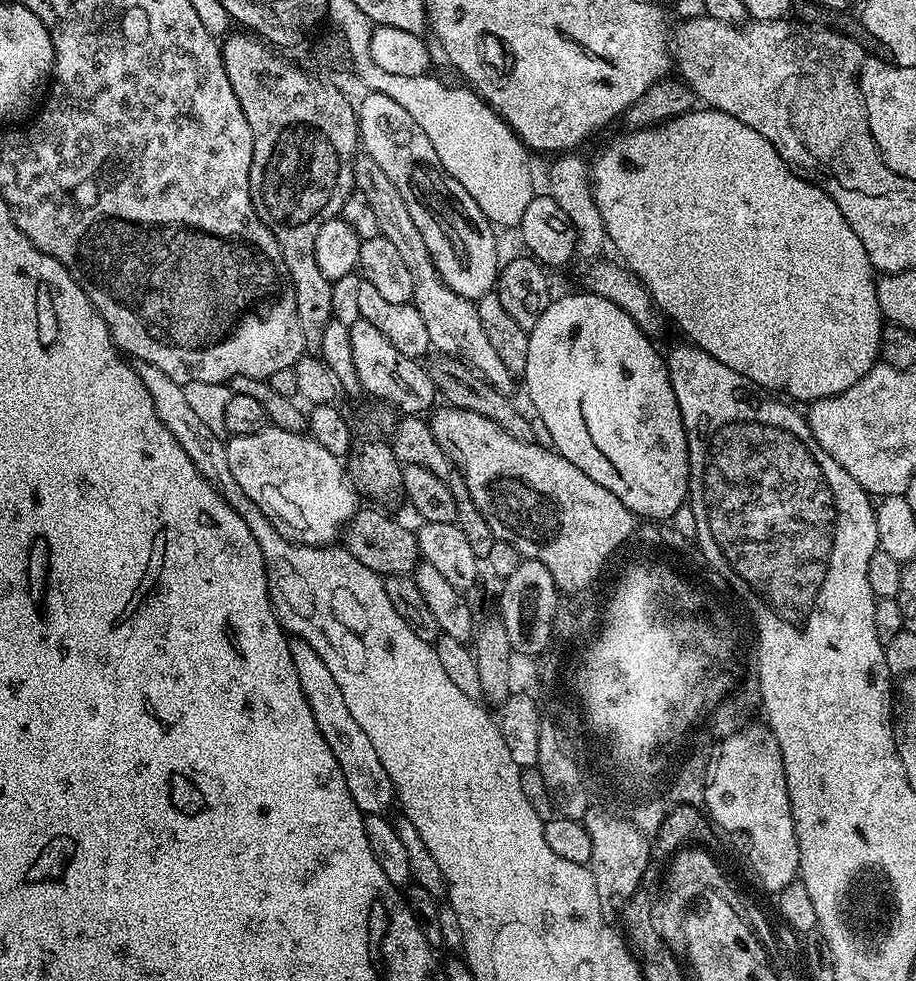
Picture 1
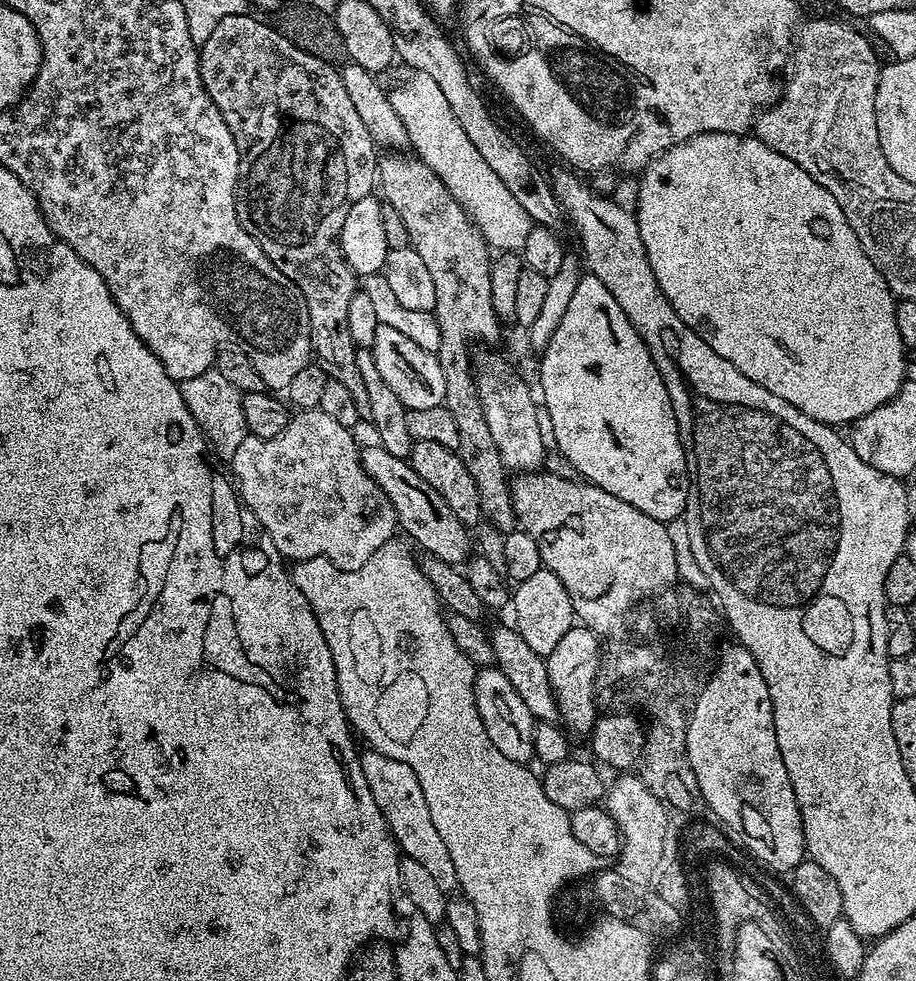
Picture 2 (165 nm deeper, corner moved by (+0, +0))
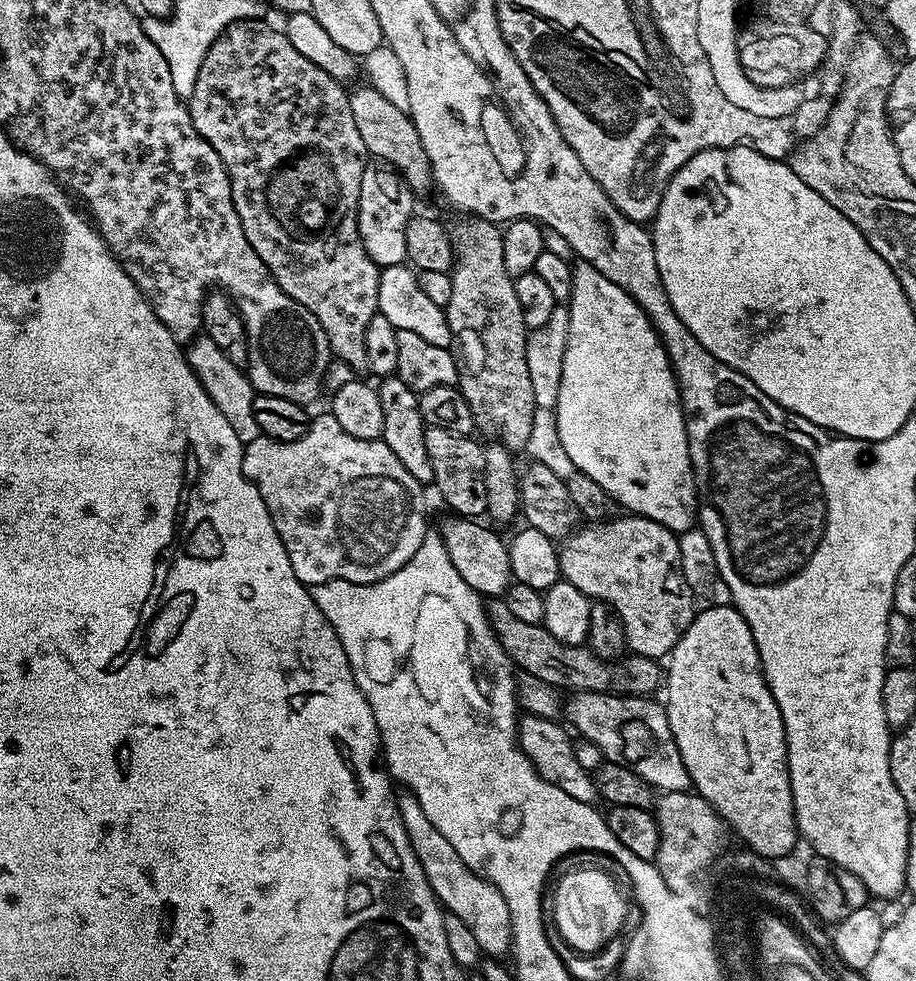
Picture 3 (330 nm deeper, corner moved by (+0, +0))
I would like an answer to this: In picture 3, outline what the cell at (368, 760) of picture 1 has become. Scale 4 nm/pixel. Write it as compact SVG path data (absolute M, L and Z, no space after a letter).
M404 794L398 800L402 822L406 826L406 834L410 838L410 846L414 846L414 854L434 890L441 905L451 915L462 918L462 922L474 934L481 953L488 958L504 958L509 955L512 947L512 923L508 900L498 890L496 884L479 876L462 858L458 858L458 850L434 830L430 818L426 818L418 798L411 794Z

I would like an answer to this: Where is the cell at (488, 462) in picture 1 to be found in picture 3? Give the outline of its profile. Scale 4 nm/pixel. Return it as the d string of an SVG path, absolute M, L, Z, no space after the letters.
M617 514L611 520L597 520L577 527L576 531L564 537L559 549L561 577L578 586L589 600L611 606L622 622L628 648L635 655L664 658L671 653L694 615L692 591L690 586L686 586L686 574L682 574L677 533L645 516Z

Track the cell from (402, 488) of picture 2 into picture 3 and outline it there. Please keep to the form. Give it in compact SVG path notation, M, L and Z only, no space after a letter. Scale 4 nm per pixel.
M455 514L449 515L449 517L444 525L439 525L438 531L444 538L444 545L450 554L450 560L457 567L458 574L462 574L466 586L470 586L484 598L503 597L509 586L514 583L505 537L500 537L495 532L495 530L497 531L495 527L489 526L479 519Z

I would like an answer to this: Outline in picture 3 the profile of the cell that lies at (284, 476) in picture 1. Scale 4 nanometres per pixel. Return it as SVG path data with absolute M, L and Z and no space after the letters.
M331 414L311 421L308 433L297 440L275 440L266 435L254 438L244 446L242 470L266 502L274 530L290 554L290 566L298 574L298 582L321 584L345 580L355 584L373 584L394 574L422 546L422 538L430 531L428 508L424 505L425 485L420 484L398 462L398 457L383 438L363 440L346 434Z

